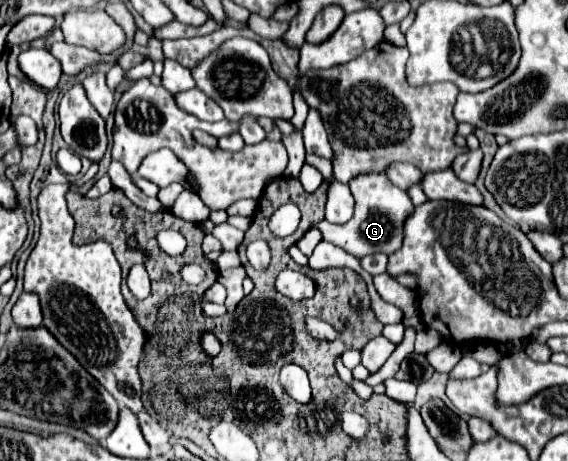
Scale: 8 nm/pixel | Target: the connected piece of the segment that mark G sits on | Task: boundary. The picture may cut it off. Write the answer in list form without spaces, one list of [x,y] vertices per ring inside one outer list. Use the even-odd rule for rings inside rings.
[[[385,174],[355,176],[355,178],[351,178],[349,188],[355,198],[355,216],[343,226],[331,224],[331,222],[315,224],[315,228],[321,230],[323,240],[341,246],[343,250],[347,250],[349,254],[353,254],[357,258],[363,258],[363,256],[375,254],[375,252],[383,252],[383,254],[395,252],[403,240],[403,222],[405,222],[407,214],[411,214],[411,210],[413,210],[413,204],[409,200],[407,192],[397,188],[395,184],[391,184],[391,180]]]

